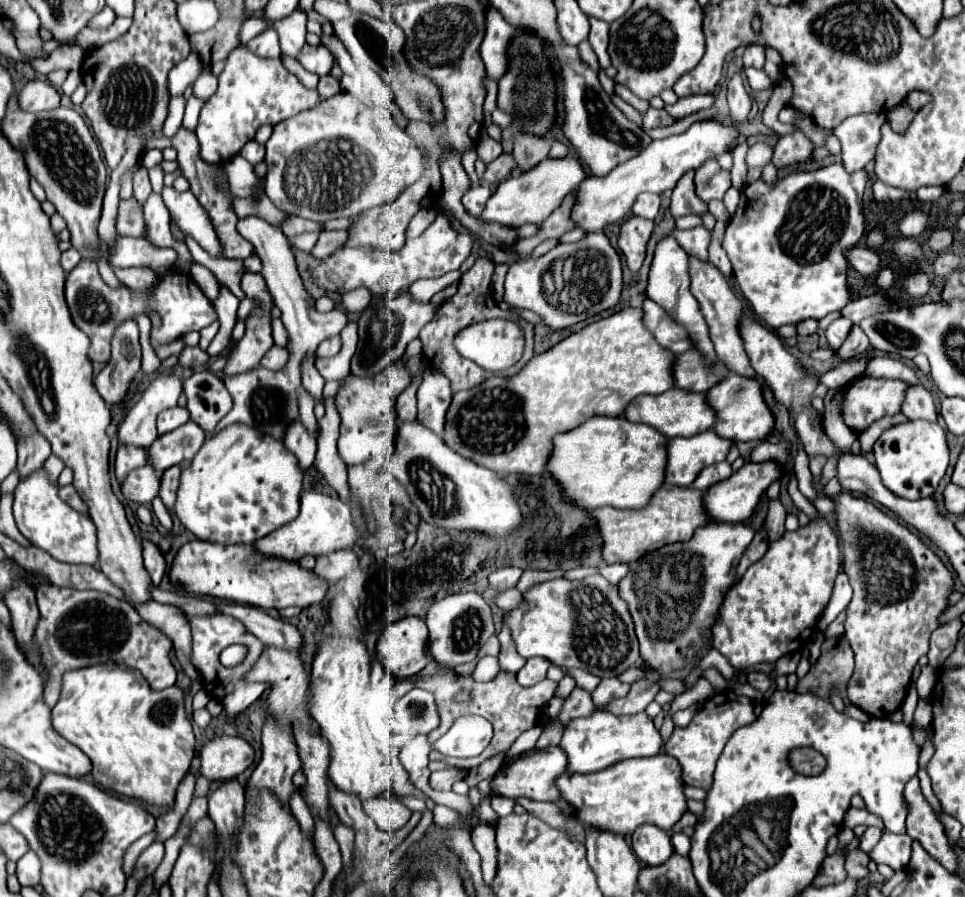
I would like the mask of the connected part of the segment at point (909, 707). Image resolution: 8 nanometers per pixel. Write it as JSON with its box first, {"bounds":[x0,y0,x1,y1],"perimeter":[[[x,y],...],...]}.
{"bounds":[901,683,919,725],"perimeter":[[[911,683],[911,685],[909,685],[909,691],[907,691],[907,697],[905,697],[903,705],[901,705],[901,711],[903,711],[903,723],[905,723],[905,725],[911,725],[911,721],[913,721],[913,711],[917,709],[917,701],[919,701],[919,697],[917,697],[915,685]]]}

